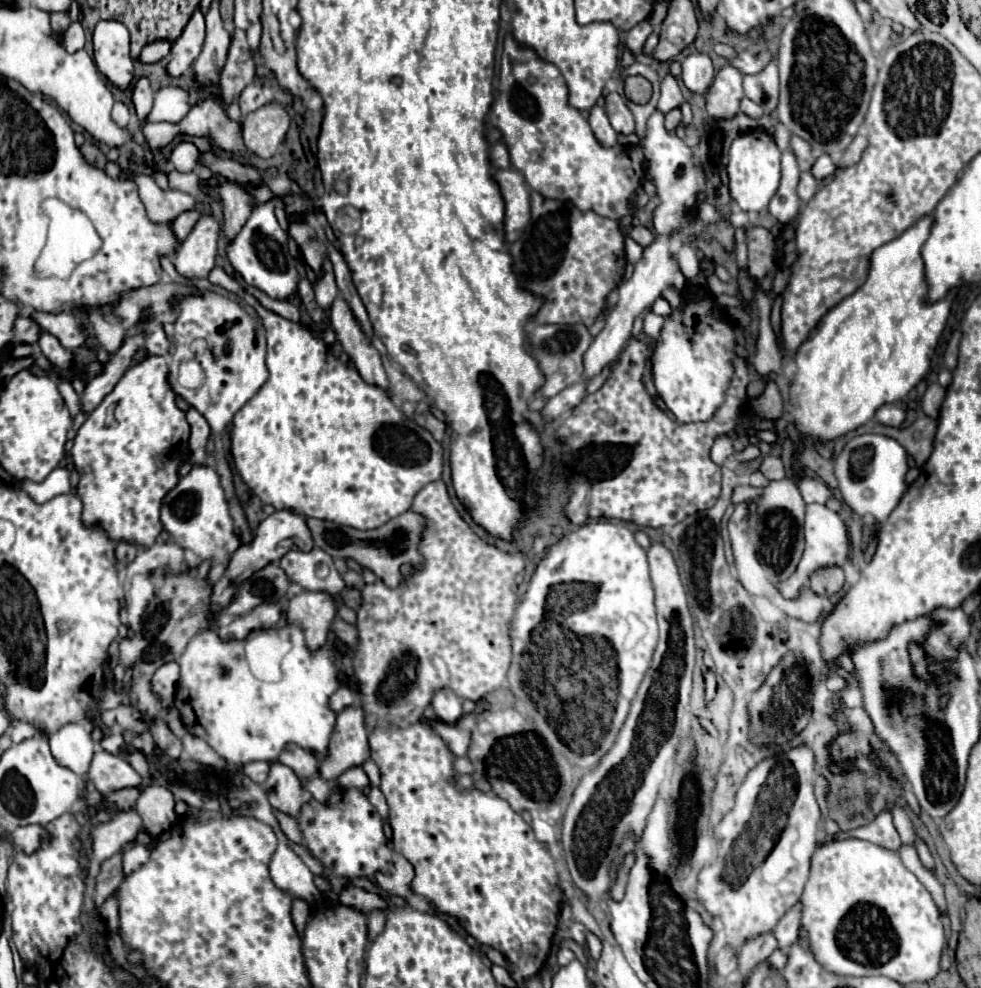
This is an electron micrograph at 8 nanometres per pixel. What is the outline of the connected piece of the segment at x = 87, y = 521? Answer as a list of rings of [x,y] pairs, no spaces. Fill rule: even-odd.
[[[147,356],[143,362],[131,366],[131,368],[123,374],[123,378],[117,382],[117,386],[113,388],[113,392],[109,392],[109,394],[103,398],[103,402],[85,418],[83,426],[77,430],[77,436],[75,436],[75,440],[73,440],[71,458],[73,458],[75,470],[79,472],[77,496],[79,496],[81,502],[83,502],[83,516],[81,516],[83,526],[95,526],[95,528],[105,530],[107,536],[109,536],[113,542],[129,542],[129,544],[143,546],[143,548],[151,546],[151,544],[157,540],[157,536],[161,534],[161,530],[163,530],[161,520],[159,520],[161,502],[163,502],[165,494],[169,494],[169,490],[173,490],[173,486],[177,486],[177,482],[179,482],[179,466],[183,464],[183,460],[187,462],[187,458],[189,458],[189,434],[191,434],[191,430],[189,430],[189,422],[187,422],[187,418],[185,418],[185,412],[177,408],[177,404],[175,404],[175,392],[173,392],[173,388],[169,386],[169,366],[167,366],[167,360],[165,360],[163,356]],[[113,402],[117,402],[115,414],[117,414],[119,424],[113,426],[113,428],[107,428],[107,426],[103,426],[103,424],[105,424],[105,414],[107,414],[107,408],[109,408]]]

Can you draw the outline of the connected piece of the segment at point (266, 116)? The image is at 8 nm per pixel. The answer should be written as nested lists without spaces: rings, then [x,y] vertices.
[[[267,104],[243,118],[243,142],[247,152],[271,158],[289,130],[289,116],[283,106]]]

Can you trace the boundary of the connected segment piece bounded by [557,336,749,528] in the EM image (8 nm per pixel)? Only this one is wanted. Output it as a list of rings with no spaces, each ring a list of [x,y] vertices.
[[[631,336],[617,364],[611,368],[607,382],[595,394],[589,394],[577,408],[573,408],[571,416],[557,430],[557,446],[559,446],[557,460],[559,466],[563,468],[561,476],[569,490],[569,502],[565,506],[565,514],[573,524],[583,524],[587,518],[609,518],[609,520],[617,518],[649,528],[675,526],[677,522],[683,522],[687,516],[711,508],[719,498],[721,468],[709,458],[709,450],[719,434],[735,430],[735,424],[739,422],[739,410],[747,404],[747,392],[745,392],[749,384],[747,364],[741,362],[741,358],[733,358],[735,374],[727,388],[721,412],[717,410],[717,414],[709,422],[681,424],[677,420],[671,420],[669,414],[661,410],[645,390],[643,372],[645,372],[647,352],[649,352],[647,344]]]

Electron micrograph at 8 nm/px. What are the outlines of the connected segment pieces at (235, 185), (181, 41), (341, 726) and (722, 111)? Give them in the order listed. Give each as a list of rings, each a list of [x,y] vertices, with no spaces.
[[[231,180],[221,182],[217,188],[205,186],[203,190],[217,190],[221,194],[223,216],[225,216],[223,234],[225,240],[229,242],[229,238],[233,238],[233,234],[237,234],[237,230],[241,230],[243,224],[247,222],[255,200],[247,194],[247,190],[239,182],[231,182]]]
[[[195,10],[183,34],[171,42],[167,74],[173,78],[185,74],[193,66],[195,58],[199,56],[203,40],[205,40],[205,18],[199,10]]]
[[[359,706],[337,714],[337,726],[329,742],[329,758],[321,758],[321,778],[337,780],[347,768],[361,766],[369,758],[367,728]]]
[[[727,64],[715,76],[713,86],[707,90],[707,116],[711,120],[725,120],[733,118],[739,112],[739,102],[743,100],[743,74]]]

